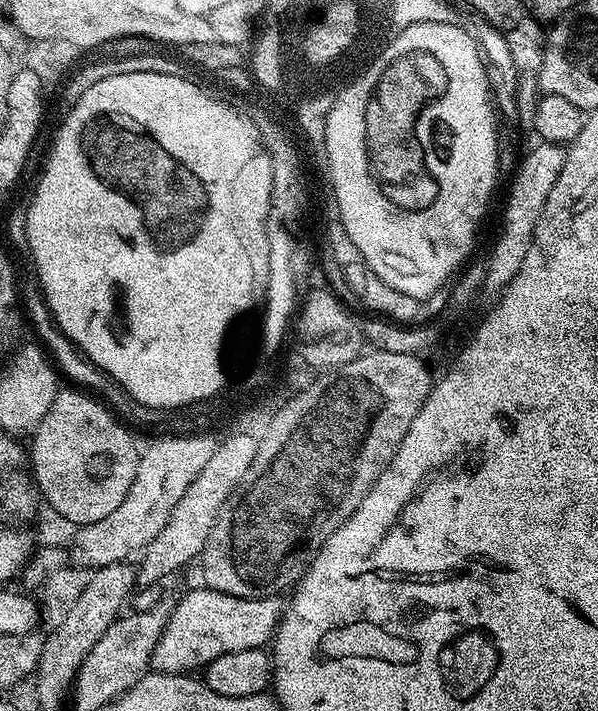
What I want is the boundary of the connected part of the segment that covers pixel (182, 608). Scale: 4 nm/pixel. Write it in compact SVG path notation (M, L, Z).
M207 586L199 587L186 593L180 601L175 601L162 638L158 638L158 646L154 646L152 668L155 671L175 676L192 674L203 670L207 664L214 662L214 658L222 658L222 654L264 648L275 636L282 615L282 604L277 597L247 600L222 594Z

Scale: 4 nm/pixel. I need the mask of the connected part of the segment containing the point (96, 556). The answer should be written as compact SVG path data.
M211 435L168 436L165 440L154 441L148 449L145 447L122 506L106 514L106 518L98 518L98 522L82 524L75 529L76 537L70 545L71 563L78 568L95 570L111 564L123 564L132 558L128 556L135 557L147 548L148 543L170 522L174 506L178 506L194 478L198 478L202 466L210 462L210 454L214 454L217 446L217 441L212 439Z

